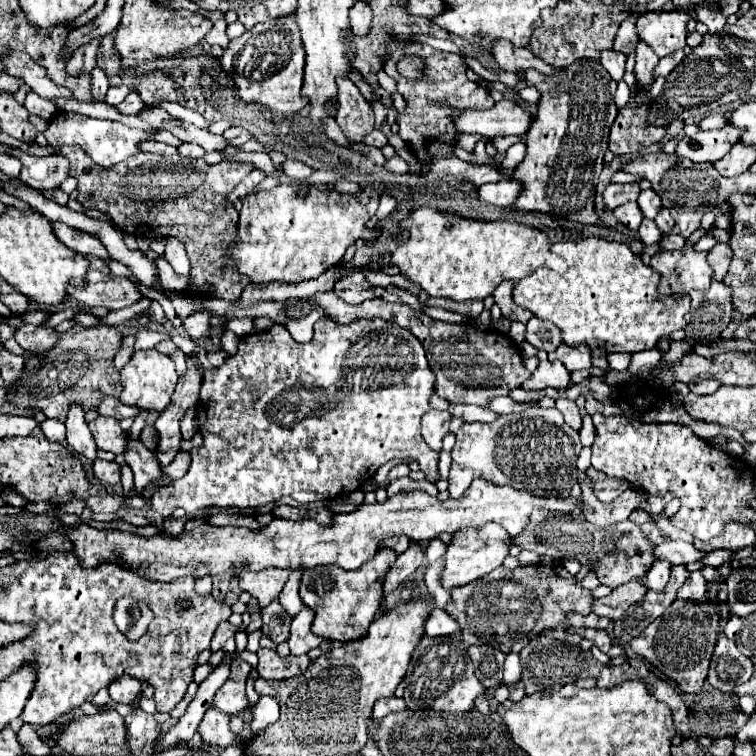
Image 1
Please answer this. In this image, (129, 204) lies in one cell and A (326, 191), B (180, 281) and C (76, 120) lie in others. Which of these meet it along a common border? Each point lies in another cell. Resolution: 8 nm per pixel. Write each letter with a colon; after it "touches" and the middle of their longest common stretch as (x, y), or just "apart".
A: touches (234, 245)
B: touches (190, 281)
C: touches (93, 160)

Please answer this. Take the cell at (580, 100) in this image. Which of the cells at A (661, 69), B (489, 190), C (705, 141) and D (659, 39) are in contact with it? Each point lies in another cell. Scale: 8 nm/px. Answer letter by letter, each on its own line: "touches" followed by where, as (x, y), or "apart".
A: apart
B: touches (519, 193)
C: apart
D: apart

